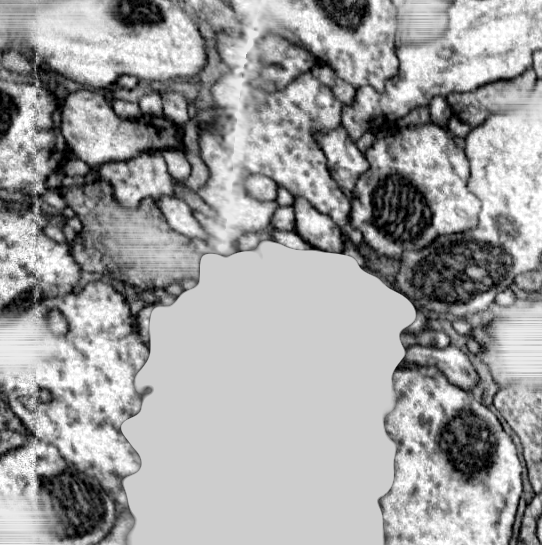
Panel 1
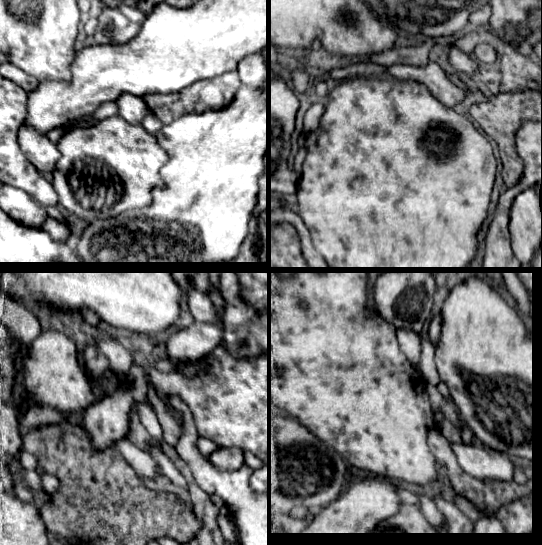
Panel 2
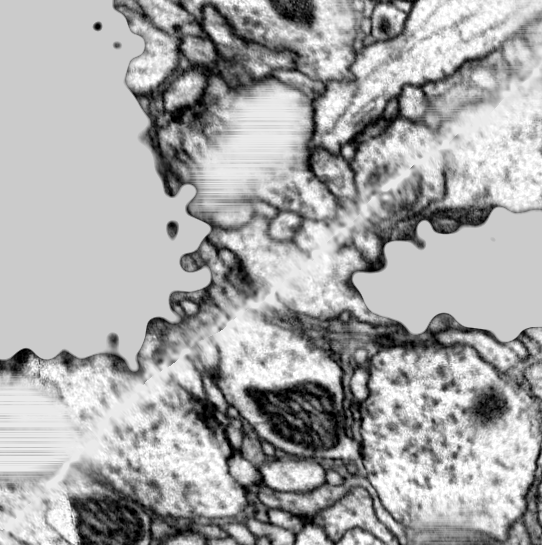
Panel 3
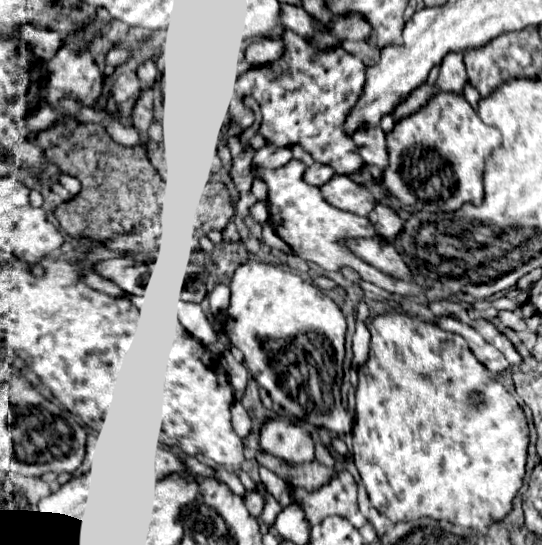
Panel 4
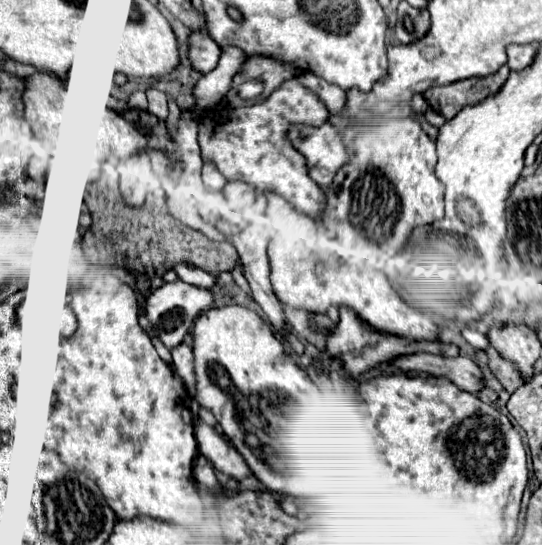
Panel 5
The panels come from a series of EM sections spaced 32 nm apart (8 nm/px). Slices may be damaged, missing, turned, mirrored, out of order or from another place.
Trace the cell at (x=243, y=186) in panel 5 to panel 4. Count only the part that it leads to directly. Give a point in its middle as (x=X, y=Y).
(x=270, y=157)

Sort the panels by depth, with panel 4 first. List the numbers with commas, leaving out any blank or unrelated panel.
4, 3, 2, 1, 5

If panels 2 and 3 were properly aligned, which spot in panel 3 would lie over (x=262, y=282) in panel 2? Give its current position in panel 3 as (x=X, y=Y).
(x=245, y=18)

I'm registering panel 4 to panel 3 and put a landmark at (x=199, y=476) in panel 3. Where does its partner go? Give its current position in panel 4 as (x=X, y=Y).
(x=202, y=418)

